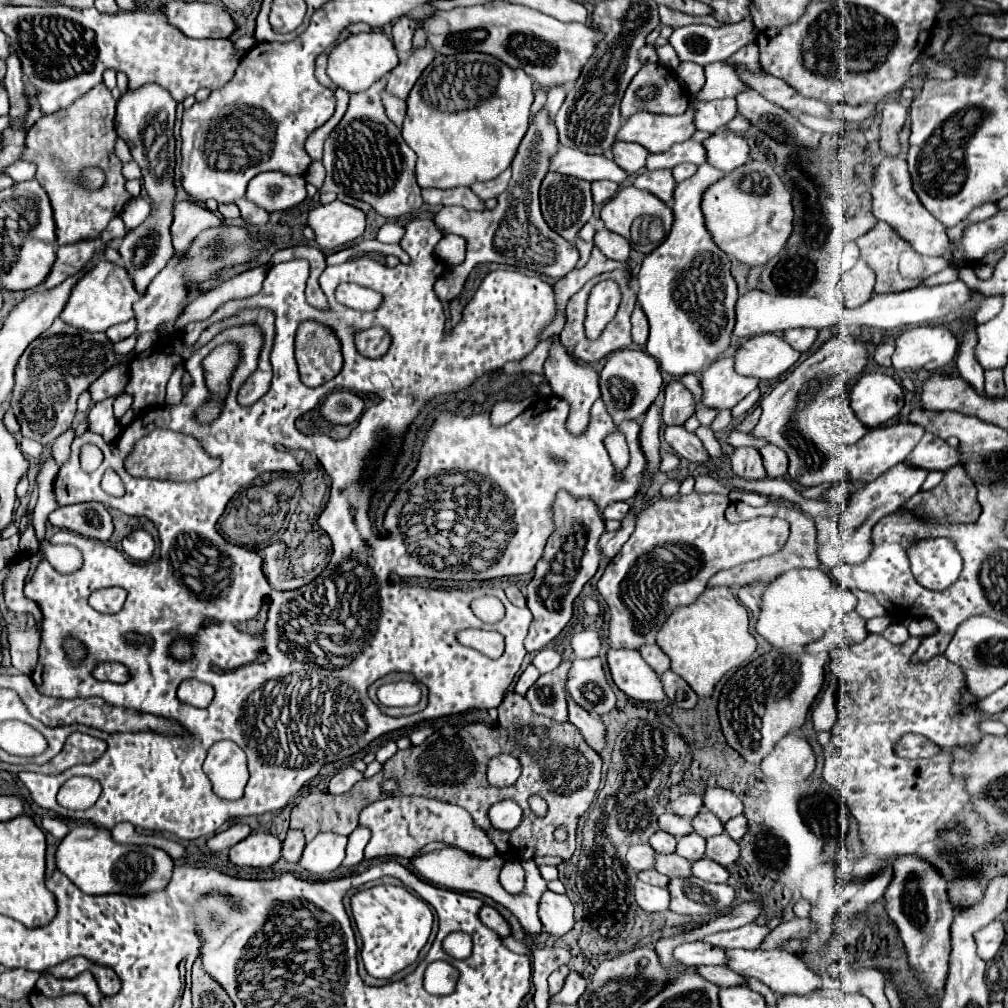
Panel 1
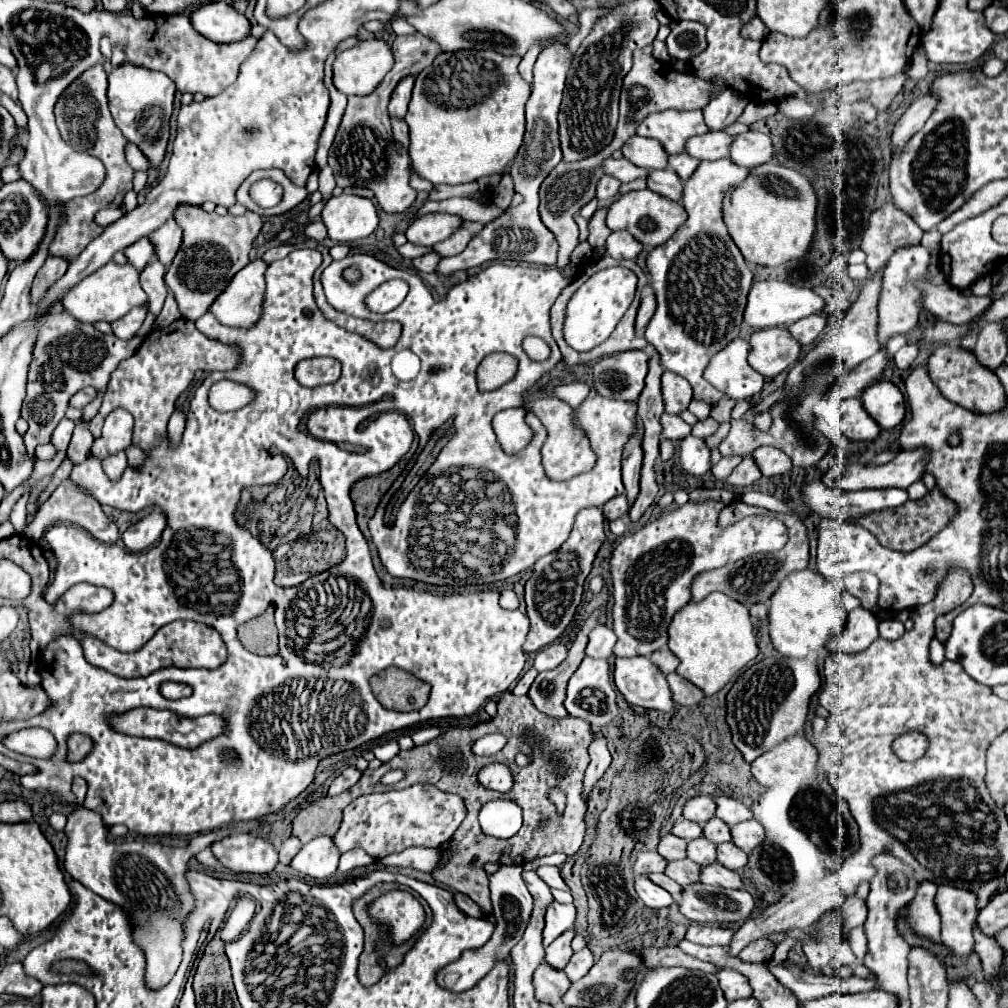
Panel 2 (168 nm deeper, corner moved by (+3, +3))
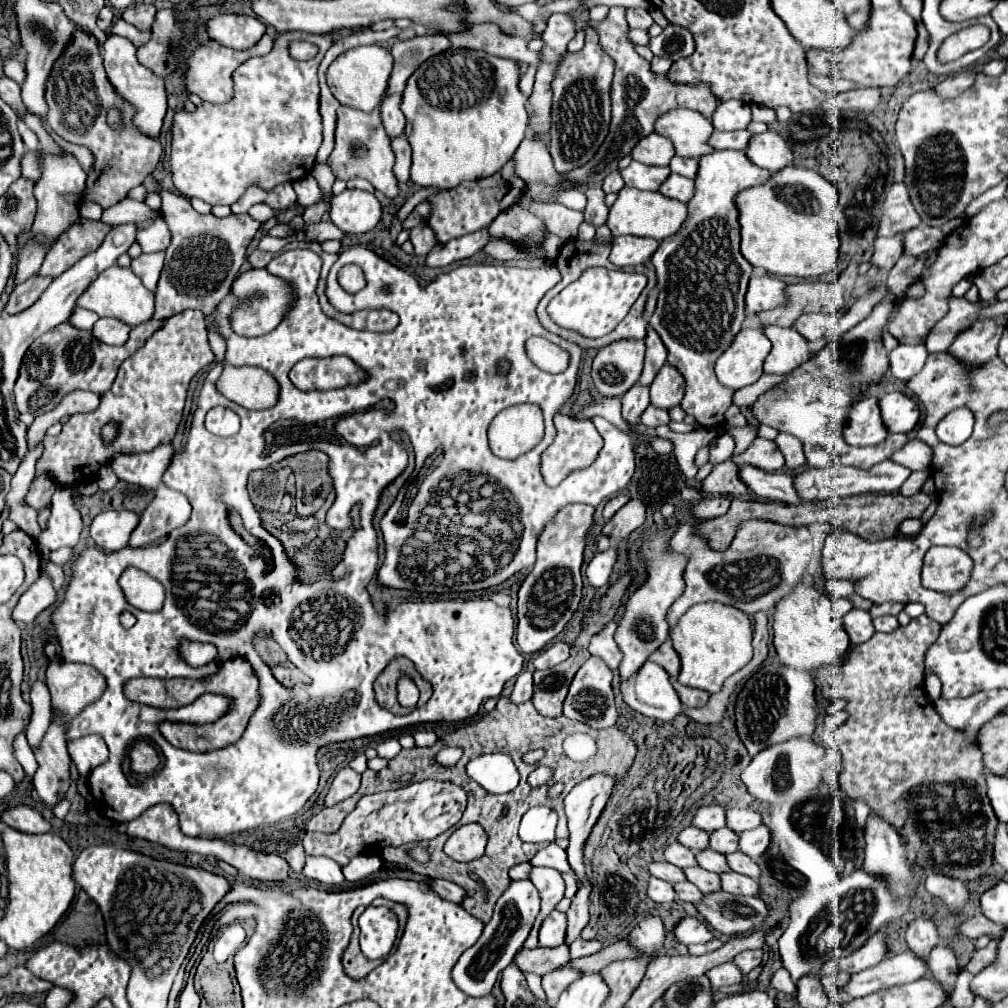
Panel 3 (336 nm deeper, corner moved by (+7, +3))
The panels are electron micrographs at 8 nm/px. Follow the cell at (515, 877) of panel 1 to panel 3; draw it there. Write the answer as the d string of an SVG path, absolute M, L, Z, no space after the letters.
M528 879L510 881L510 885L498 897L498 901L494 905L494 915L492 915L490 923L484 927L484 933L480 935L476 945L472 945L470 949L466 949L460 955L458 963L454 965L452 981L456 983L456 987L472 997L488 995L492 991L500 971L514 959L518 949L524 945L538 911L540 911L540 897L538 897L536 887Z

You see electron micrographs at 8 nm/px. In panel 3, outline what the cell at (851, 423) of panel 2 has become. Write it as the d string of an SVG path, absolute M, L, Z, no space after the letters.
M868 397L850 407L844 427L844 439L848 445L878 445L886 439L888 429L878 415L876 401L876 397Z

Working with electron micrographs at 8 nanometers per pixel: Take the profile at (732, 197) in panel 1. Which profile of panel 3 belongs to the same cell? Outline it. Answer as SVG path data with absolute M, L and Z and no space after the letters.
M788 165L772 173L766 183L744 189L736 197L736 207L742 235L740 251L752 267L762 267L772 275L796 275L796 277L818 277L836 267L840 239L836 233L834 209L838 207L838 191L816 171Z

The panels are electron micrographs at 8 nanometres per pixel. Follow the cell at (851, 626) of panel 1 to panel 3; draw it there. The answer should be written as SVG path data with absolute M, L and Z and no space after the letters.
M852 609L844 615L844 629L850 637L852 645L860 645L868 641L874 633L874 625L870 619L870 613L864 609Z

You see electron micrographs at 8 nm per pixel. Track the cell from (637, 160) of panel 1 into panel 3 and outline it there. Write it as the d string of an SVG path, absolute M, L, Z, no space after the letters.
M650 133L634 145L630 155L634 161L640 161L644 165L668 165L674 157L674 147L666 137Z

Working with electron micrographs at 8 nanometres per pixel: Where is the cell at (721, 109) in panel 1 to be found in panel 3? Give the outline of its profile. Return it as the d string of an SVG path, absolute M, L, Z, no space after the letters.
M730 99L718 103L712 115L712 125L716 131L736 131L736 129L746 129L750 119L752 119L750 107L742 101Z

